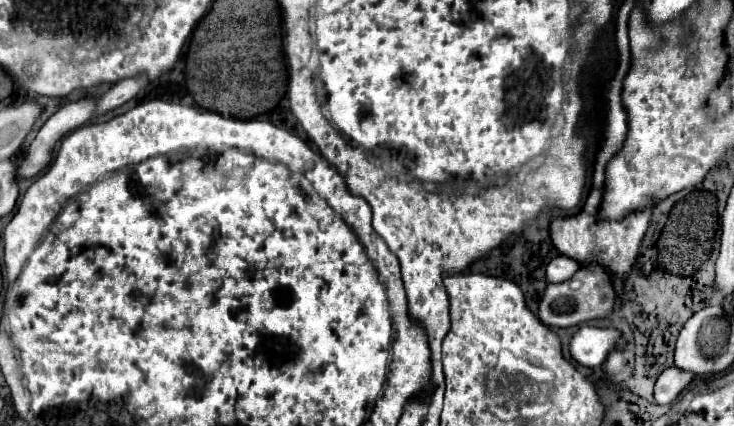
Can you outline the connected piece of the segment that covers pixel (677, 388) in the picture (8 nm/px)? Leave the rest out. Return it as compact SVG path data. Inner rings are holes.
M675 365L665 369L655 383L655 403L659 405L669 405L671 401L677 399L677 395L691 383L693 375L685 373L683 369L677 369Z

